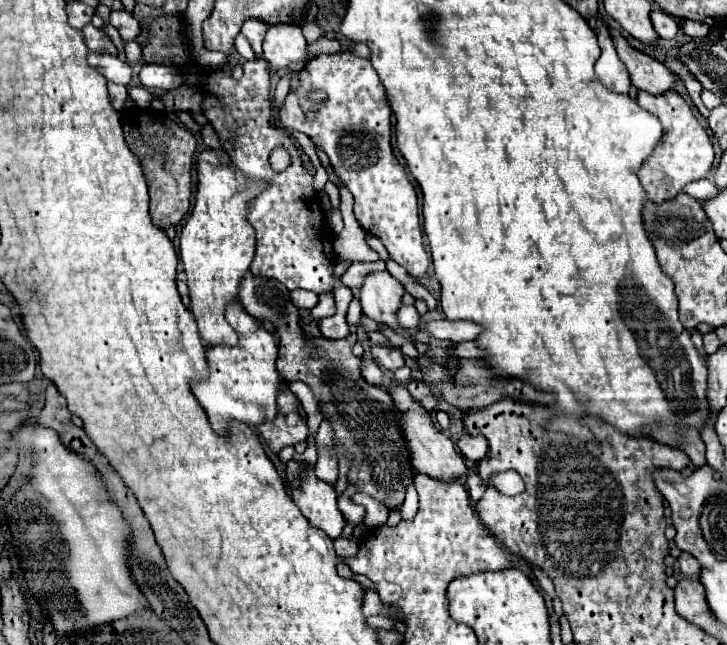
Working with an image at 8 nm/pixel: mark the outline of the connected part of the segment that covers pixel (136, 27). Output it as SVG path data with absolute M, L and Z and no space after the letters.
M126 10L112 12L108 22L120 32L120 36L122 36L124 42L132 42L140 34L140 22L130 12L126 12Z

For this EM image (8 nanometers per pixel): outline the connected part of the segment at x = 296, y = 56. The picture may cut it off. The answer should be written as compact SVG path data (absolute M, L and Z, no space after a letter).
M276 24L268 28L264 38L264 60L274 70L286 70L292 64L304 62L306 58L308 50L300 26Z

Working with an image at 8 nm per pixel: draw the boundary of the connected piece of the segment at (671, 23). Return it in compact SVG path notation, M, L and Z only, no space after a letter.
M654 10L650 14L650 18L652 18L652 26L654 26L654 30L656 30L656 34L660 38L674 38L676 32L680 30L678 22L670 14L666 14L662 10Z

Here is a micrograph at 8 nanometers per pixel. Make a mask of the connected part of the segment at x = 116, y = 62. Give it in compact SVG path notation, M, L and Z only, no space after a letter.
M88 52L88 64L92 68L96 68L108 82L124 84L124 86L128 86L132 82L132 76L134 76L132 66L128 62L122 62L116 56L110 56L108 52L106 54Z

